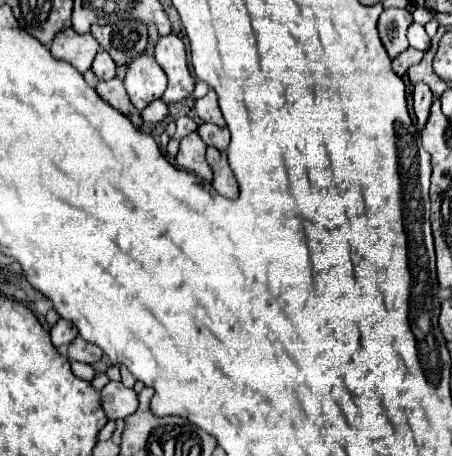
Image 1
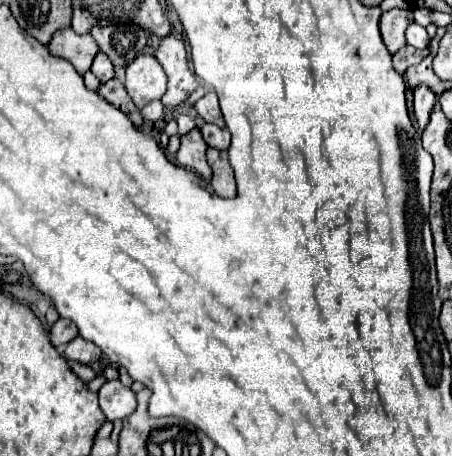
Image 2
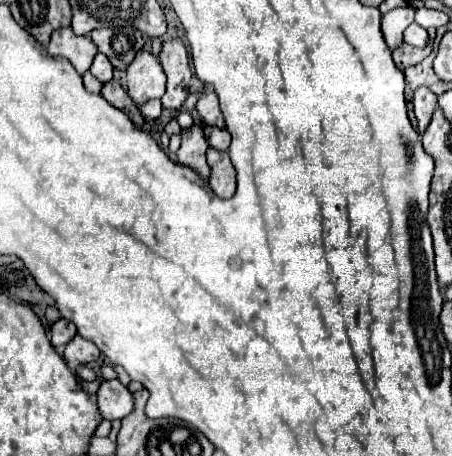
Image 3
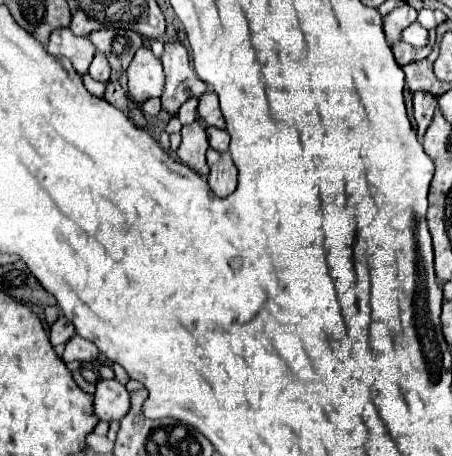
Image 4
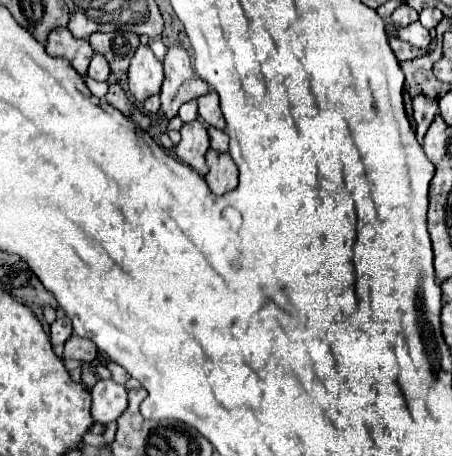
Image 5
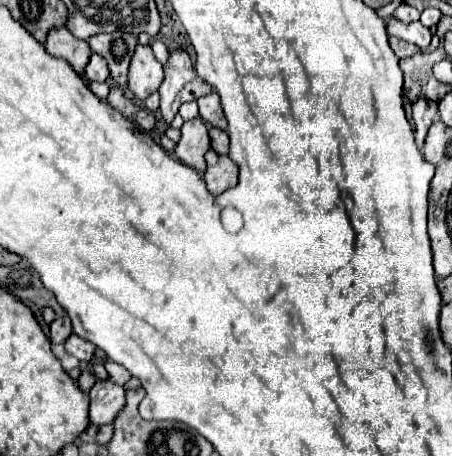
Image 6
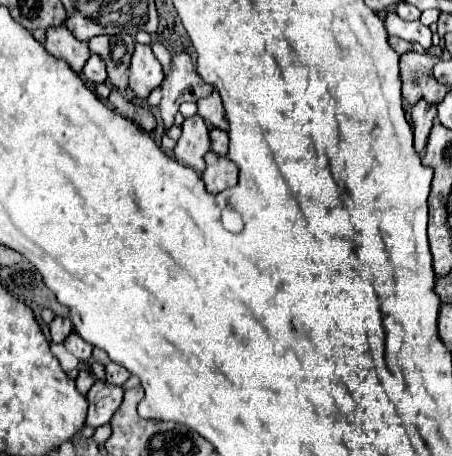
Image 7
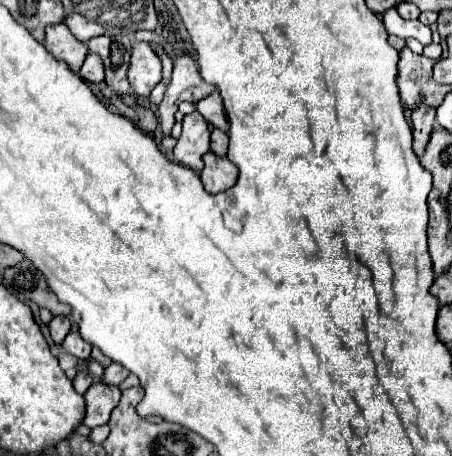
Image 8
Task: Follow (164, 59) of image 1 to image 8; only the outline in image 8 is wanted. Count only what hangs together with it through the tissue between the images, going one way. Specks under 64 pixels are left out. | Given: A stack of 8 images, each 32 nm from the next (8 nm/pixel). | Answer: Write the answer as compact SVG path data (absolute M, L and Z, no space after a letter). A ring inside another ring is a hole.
M182 54L174 60L174 72L172 80L166 88L164 100L158 106L160 112L160 124L162 124L162 134L170 136L172 126L174 126L174 114L178 110L180 100L202 100L204 96L212 94L216 88L206 84L200 76L198 64L192 60L190 54Z

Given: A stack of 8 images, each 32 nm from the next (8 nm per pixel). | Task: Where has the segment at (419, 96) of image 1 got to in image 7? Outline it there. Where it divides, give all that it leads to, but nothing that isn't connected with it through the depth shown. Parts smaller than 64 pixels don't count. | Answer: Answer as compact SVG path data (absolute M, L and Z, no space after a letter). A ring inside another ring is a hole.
M420 100L418 104L412 106L412 126L414 126L414 148L418 154L422 154L428 134L434 126L434 118L436 118L436 106L426 104L424 100Z

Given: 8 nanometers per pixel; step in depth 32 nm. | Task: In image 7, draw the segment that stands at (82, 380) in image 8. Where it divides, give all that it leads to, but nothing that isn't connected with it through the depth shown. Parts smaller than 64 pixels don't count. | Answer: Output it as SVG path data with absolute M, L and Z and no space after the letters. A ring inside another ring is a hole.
M80 370L78 378L76 378L76 390L82 392L82 394L86 394L94 382L96 382L96 380L94 380L94 376L92 376L88 370Z

